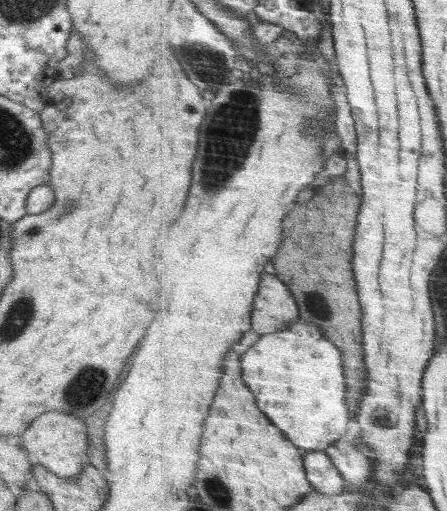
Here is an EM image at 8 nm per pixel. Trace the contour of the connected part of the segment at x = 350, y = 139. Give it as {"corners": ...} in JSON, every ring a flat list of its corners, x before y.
{"corners":[[333,83,331,93,333,93,337,117,334,124,337,127,337,134,343,141,342,148,344,148,345,153,356,155,358,152,358,135,356,121,348,101,348,87,346,84,338,86]]}

